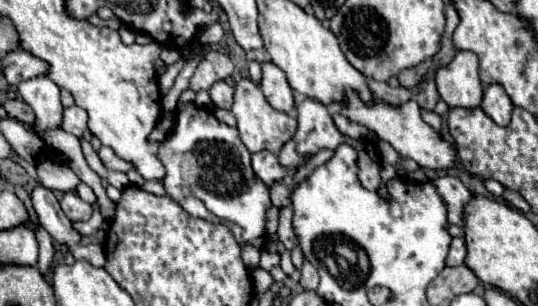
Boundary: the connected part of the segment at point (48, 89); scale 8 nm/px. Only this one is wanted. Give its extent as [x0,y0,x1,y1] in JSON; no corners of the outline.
[19,76,63,134]

